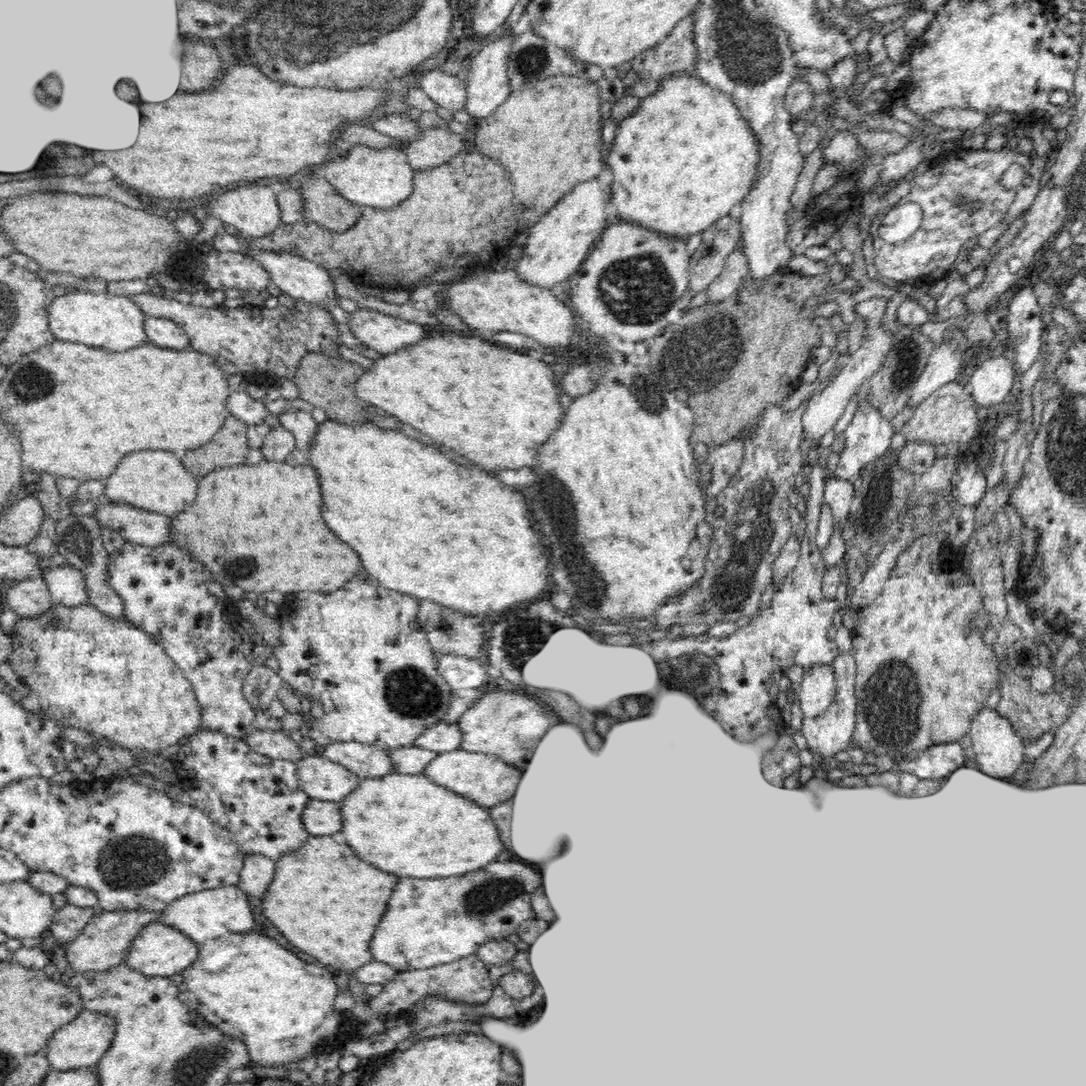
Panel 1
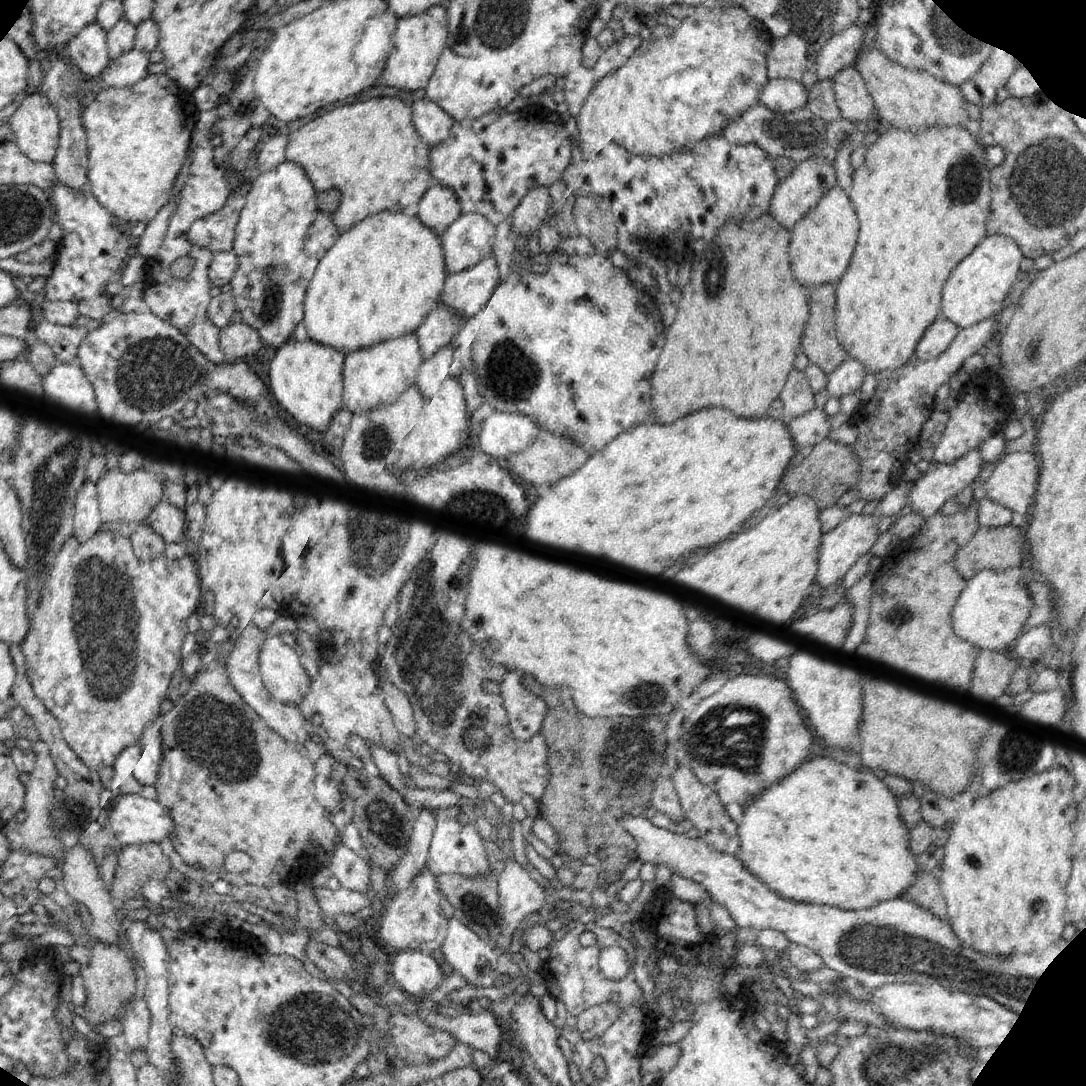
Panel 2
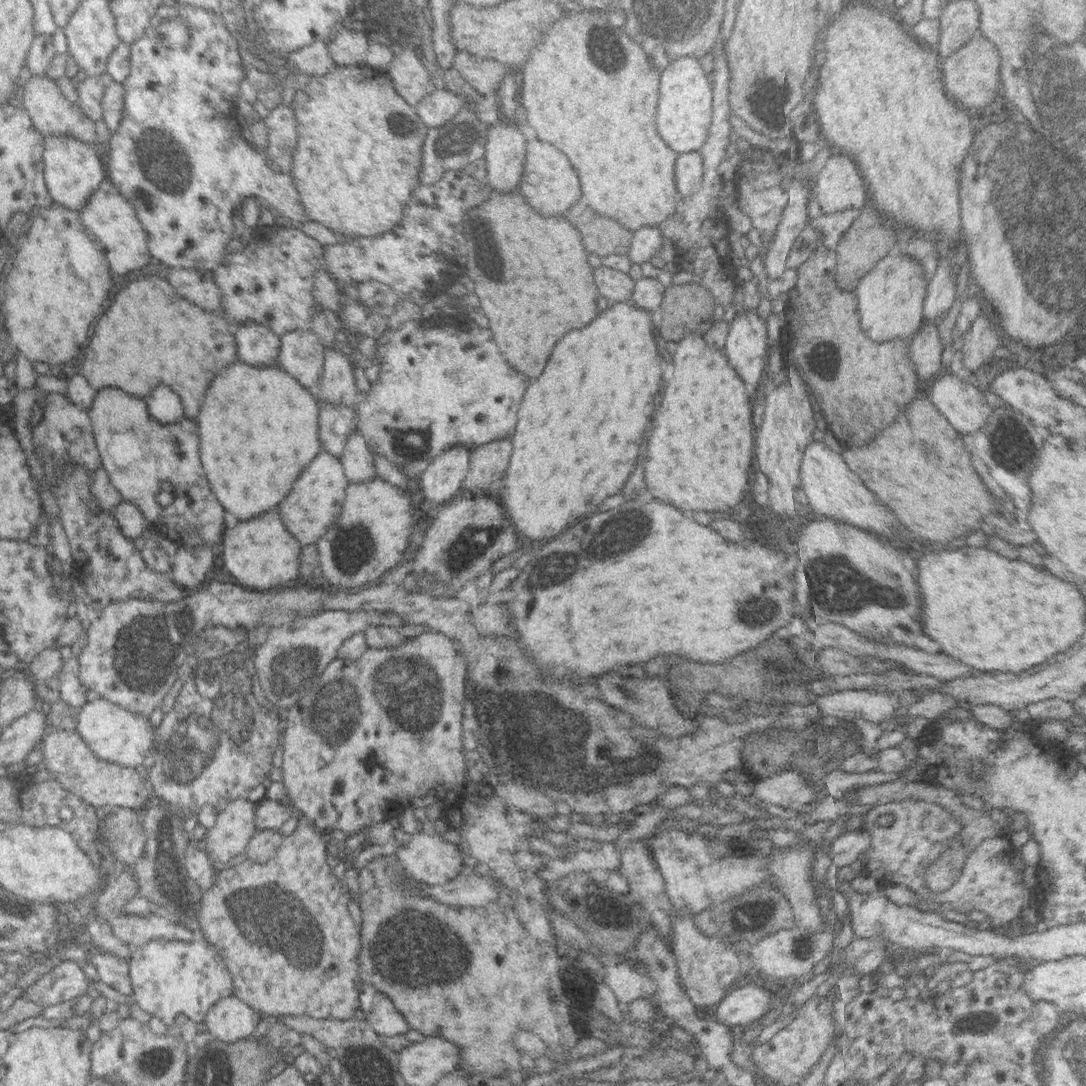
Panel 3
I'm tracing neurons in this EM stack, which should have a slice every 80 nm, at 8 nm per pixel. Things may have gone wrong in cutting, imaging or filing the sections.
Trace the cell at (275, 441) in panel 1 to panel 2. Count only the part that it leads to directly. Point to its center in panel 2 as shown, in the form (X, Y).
(797, 400)

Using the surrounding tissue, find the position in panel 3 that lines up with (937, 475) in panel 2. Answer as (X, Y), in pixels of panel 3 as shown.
(770, 260)

